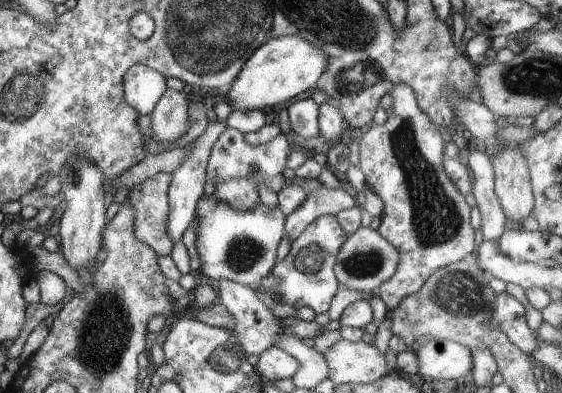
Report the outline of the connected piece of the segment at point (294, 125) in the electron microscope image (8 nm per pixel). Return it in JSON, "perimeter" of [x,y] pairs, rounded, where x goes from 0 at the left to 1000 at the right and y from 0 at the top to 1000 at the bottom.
{"perimeter":[[[553,249],[523,257],[511,272],[514,323],[541,354],[568,344],[566,275]]]}

